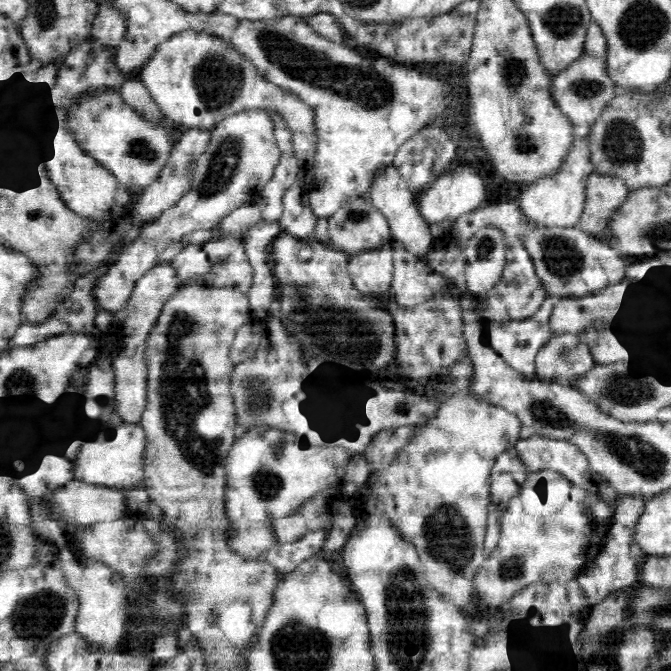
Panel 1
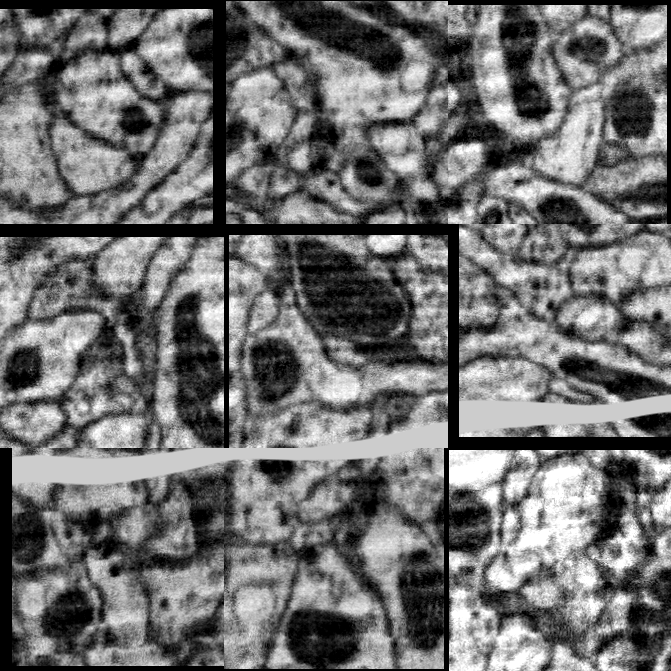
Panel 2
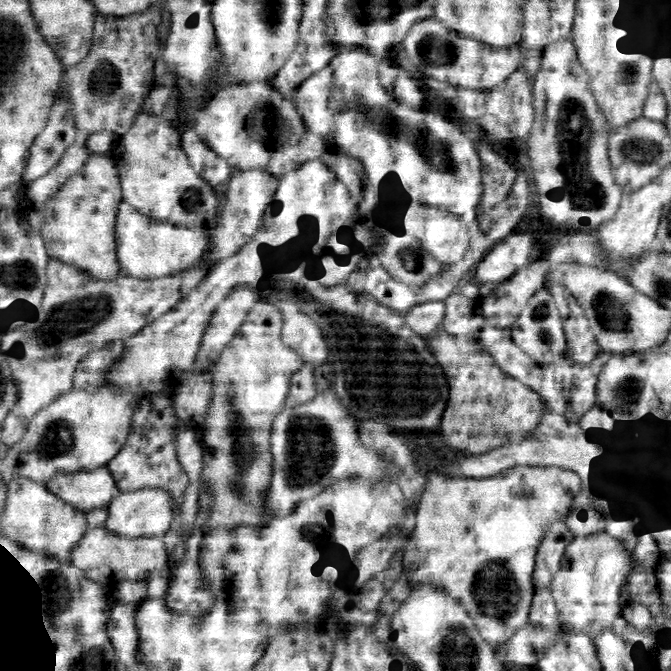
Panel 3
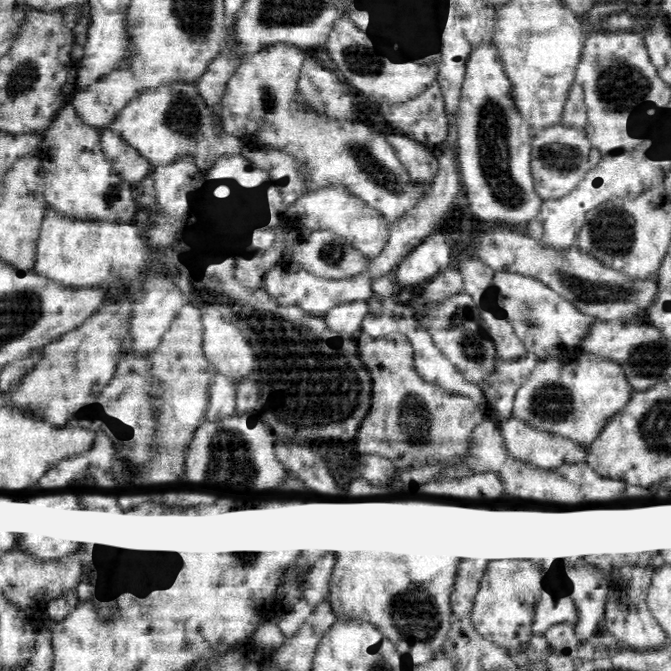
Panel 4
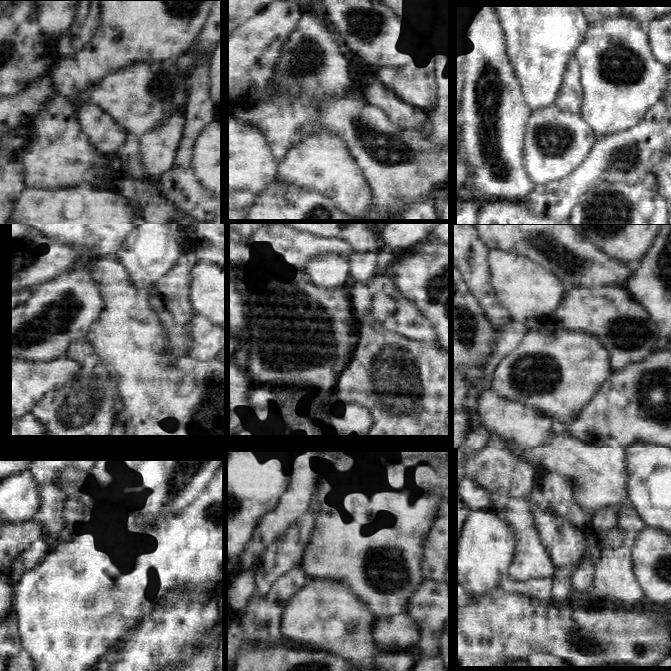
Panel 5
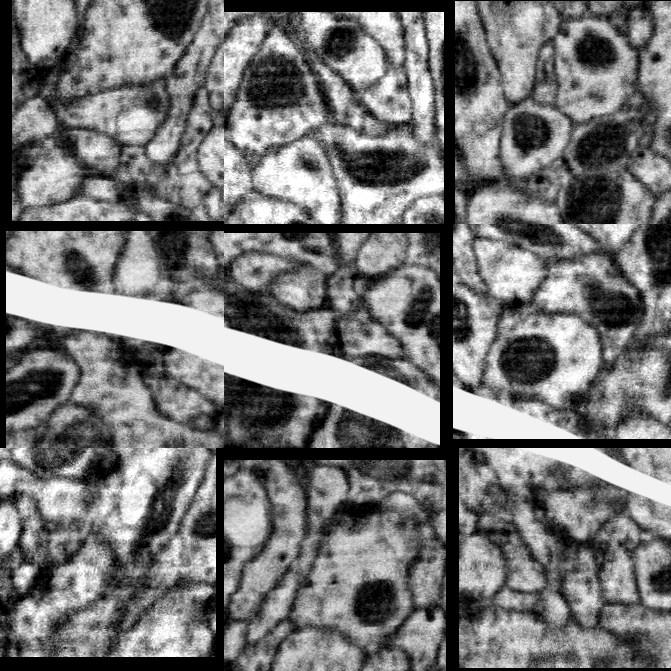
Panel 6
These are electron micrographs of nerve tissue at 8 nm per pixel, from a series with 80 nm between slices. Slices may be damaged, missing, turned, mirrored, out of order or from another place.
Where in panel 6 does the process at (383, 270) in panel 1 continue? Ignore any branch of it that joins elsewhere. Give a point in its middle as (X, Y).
(305, 289)

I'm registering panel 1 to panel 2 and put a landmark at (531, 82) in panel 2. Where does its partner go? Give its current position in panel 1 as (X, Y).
(524, 123)

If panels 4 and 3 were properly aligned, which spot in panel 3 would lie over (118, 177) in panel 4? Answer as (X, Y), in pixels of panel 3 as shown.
(194, 183)

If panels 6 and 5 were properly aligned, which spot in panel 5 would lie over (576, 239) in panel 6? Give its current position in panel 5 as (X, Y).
(586, 262)

